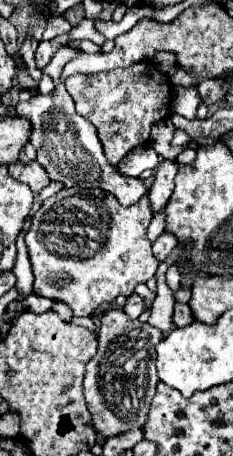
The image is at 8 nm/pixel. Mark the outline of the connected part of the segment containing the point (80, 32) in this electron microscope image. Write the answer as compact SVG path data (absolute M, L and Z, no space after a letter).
M84 18L81 23L69 32L71 40L89 40L99 46L106 42L105 37L98 33L94 26L94 20Z

